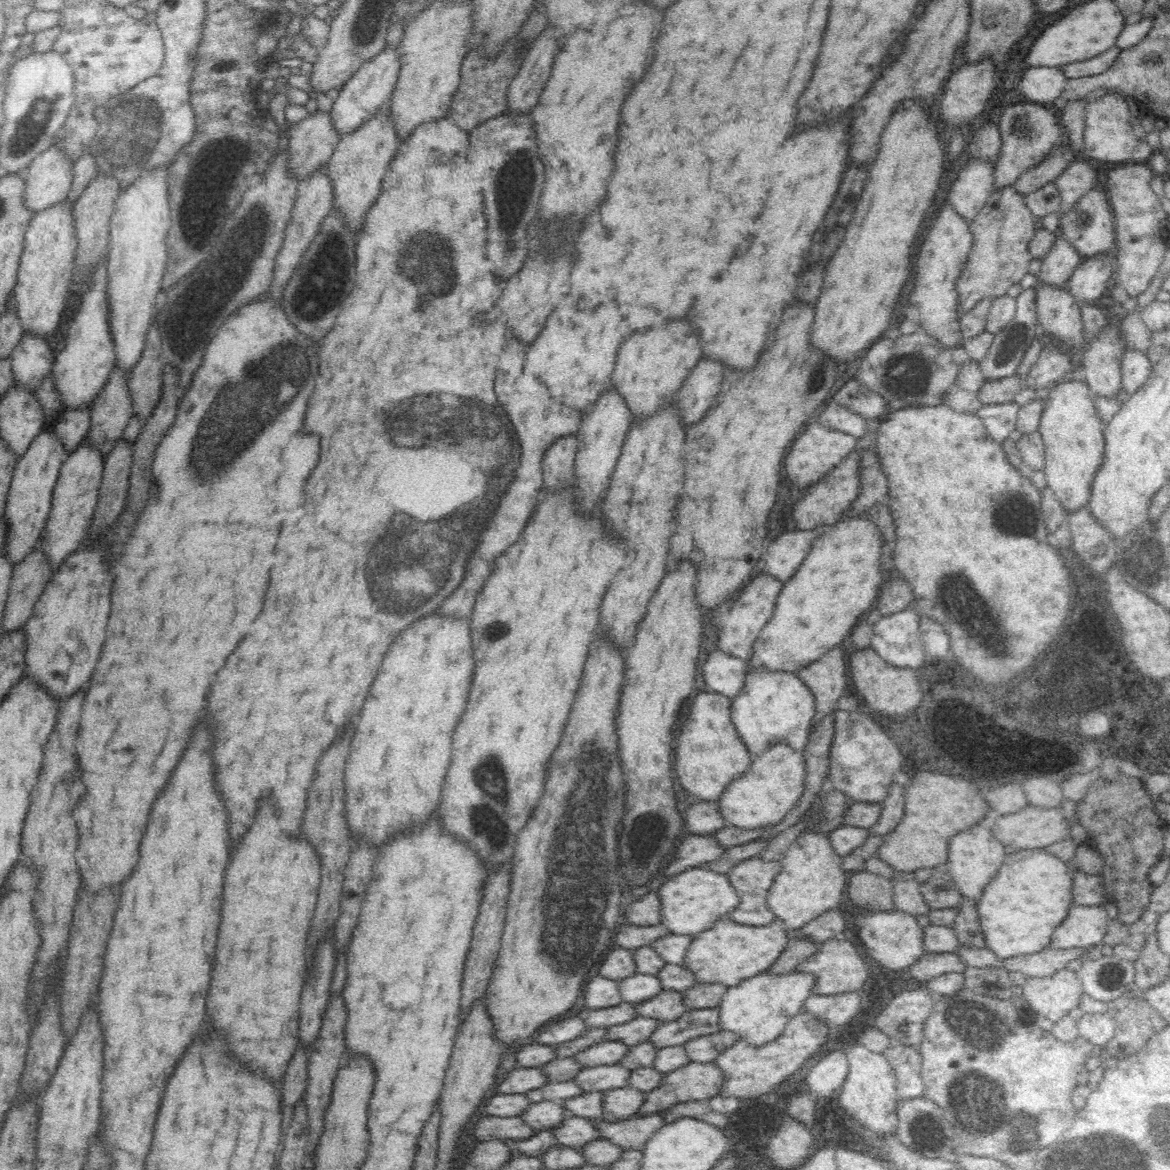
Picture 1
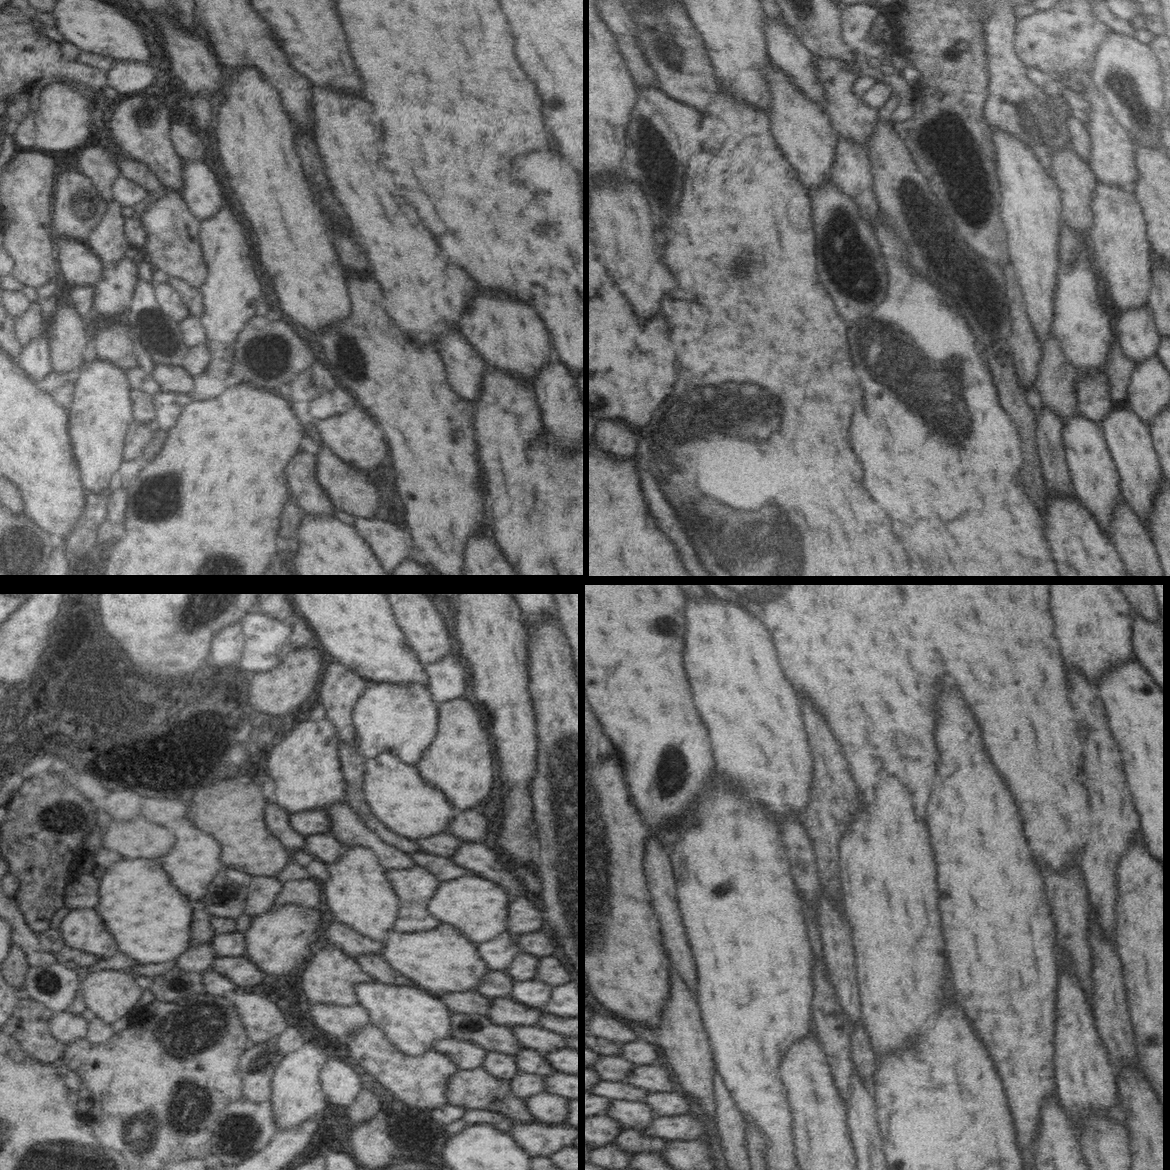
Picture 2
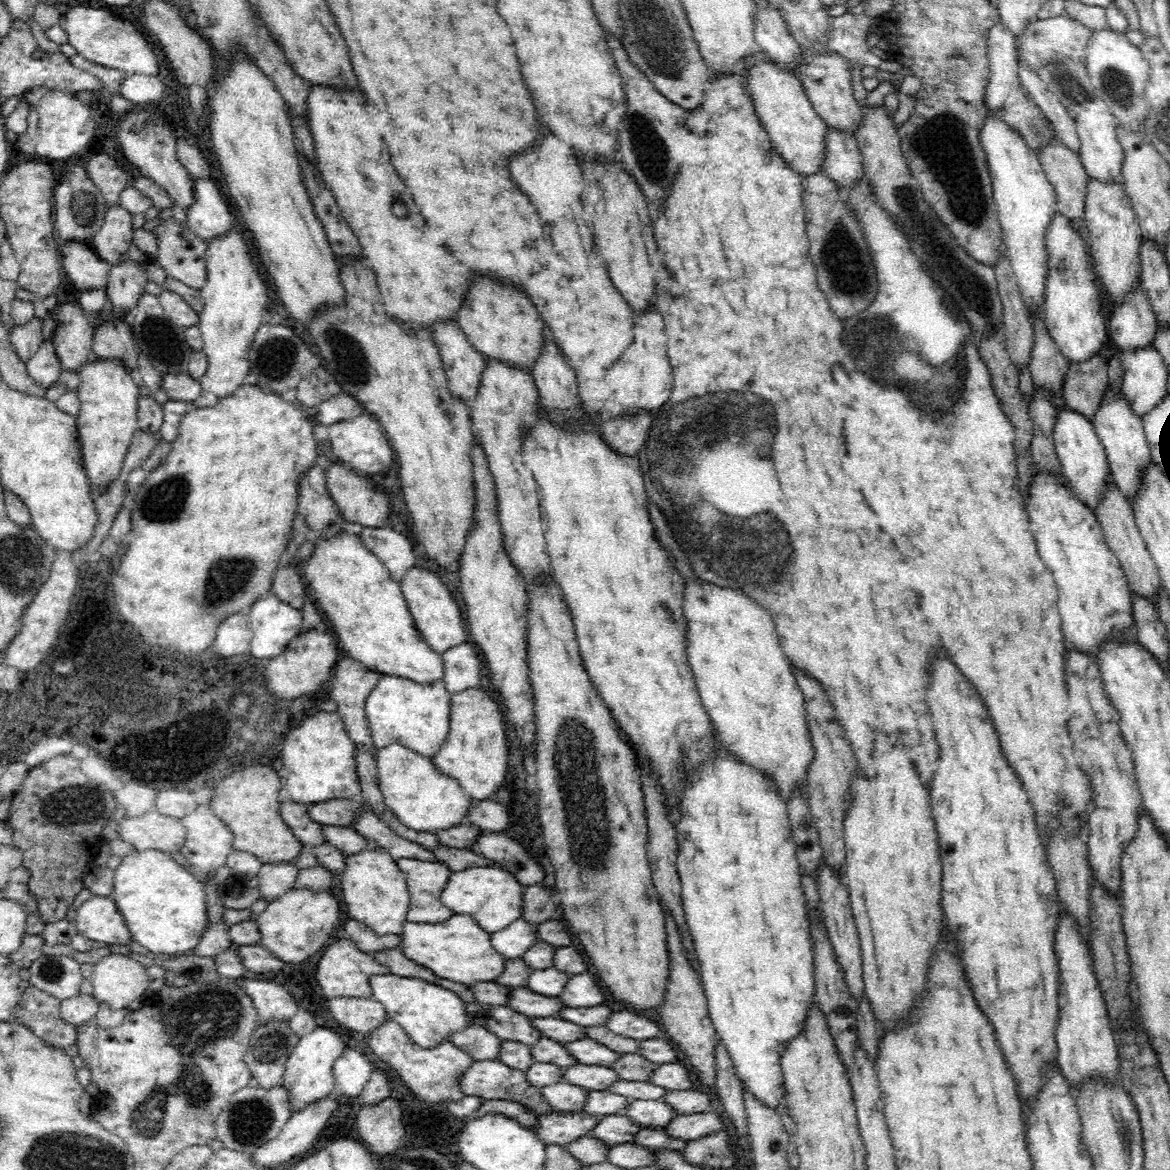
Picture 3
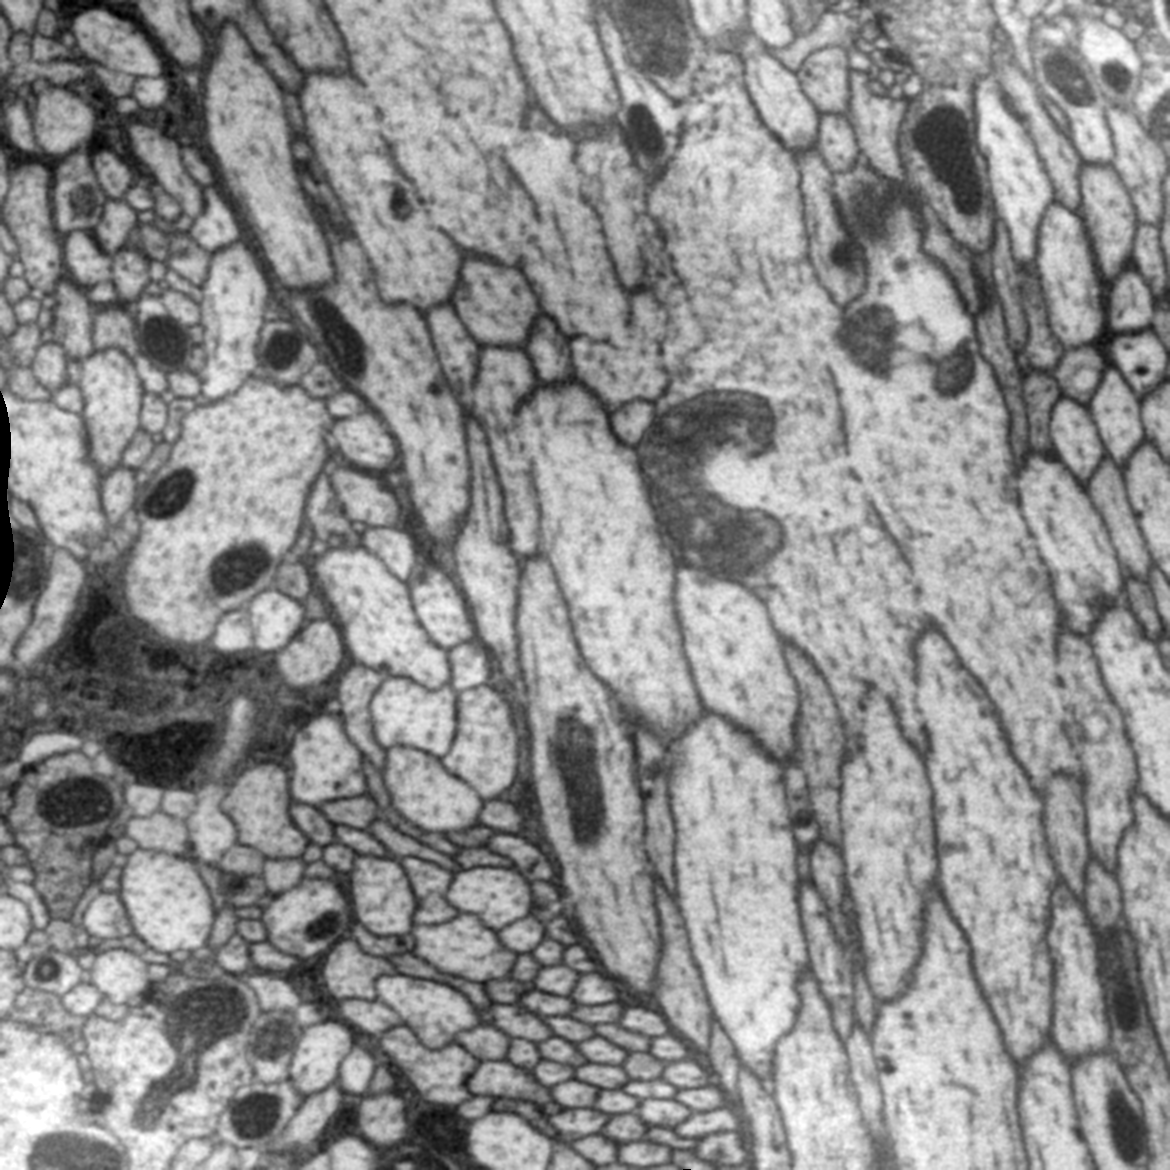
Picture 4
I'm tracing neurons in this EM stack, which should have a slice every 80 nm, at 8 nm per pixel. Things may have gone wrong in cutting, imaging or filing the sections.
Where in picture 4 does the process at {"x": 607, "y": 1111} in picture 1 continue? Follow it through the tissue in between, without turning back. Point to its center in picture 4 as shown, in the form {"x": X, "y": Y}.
{"x": 572, "y": 1094}

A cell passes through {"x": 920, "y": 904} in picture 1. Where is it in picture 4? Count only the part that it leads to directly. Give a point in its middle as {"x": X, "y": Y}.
{"x": 280, "y": 875}

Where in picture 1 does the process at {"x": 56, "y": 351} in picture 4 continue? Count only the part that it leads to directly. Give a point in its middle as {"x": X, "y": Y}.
{"x": 1136, "y": 368}

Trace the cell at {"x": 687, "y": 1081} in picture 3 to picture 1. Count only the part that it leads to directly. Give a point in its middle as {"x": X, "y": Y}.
{"x": 520, "y": 1081}

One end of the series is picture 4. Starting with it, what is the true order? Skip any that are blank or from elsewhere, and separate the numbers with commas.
4, 3, 2, 1

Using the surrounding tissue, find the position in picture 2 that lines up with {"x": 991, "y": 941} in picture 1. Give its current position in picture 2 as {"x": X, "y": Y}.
{"x": 171, "y": 950}

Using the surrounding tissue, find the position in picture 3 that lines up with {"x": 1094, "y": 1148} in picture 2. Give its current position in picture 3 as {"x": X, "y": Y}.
{"x": 1102, "y": 1148}

